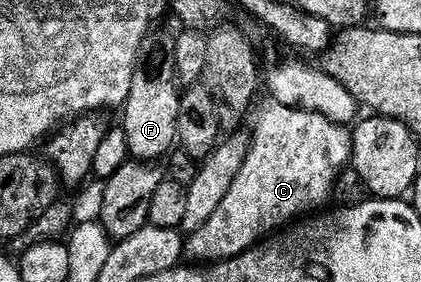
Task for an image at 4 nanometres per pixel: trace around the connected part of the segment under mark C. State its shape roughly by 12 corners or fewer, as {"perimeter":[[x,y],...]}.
{"perimeter":[[274,100],[183,243],[235,258],[328,205],[352,131]]}

